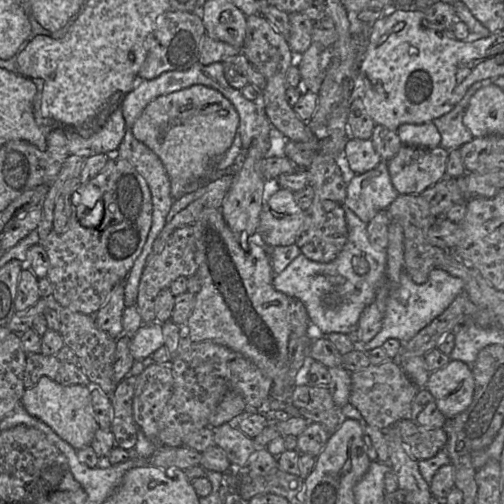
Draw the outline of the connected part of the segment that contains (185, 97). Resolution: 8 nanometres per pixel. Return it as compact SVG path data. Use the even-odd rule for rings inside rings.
M198 84L155 98L145 107L140 117L133 124L132 133L138 141L145 144L159 157L169 176L171 197L173 198L173 200L178 200L182 198L185 194L187 194L188 187L190 187L192 184L204 182L205 180L207 180L207 177L209 177L213 173L216 163L232 145L234 137L237 133L238 126L239 114L233 104L216 89Z

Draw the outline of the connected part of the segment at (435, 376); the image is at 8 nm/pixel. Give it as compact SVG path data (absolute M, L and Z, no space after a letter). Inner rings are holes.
M450 360L445 367L430 373L425 389L432 394L441 413L453 419L472 403L475 379L466 363Z

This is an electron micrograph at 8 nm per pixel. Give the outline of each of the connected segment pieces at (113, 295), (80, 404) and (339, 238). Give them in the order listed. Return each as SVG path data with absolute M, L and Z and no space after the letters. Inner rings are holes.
M124 281L119 282L112 289L103 306L95 313L95 323L101 330L109 336L117 339L124 334L123 328L123 311L125 309L125 288Z
M42 377L36 386L24 391L21 403L31 416L47 424L61 439L78 451L91 445L96 431L100 428L92 405L91 387L64 386L48 377Z
M318 153L306 172L308 185L314 190L314 197L311 206L305 211L295 244L308 259L328 263L338 256L347 242L348 229L345 218L347 184L335 159L328 154Z

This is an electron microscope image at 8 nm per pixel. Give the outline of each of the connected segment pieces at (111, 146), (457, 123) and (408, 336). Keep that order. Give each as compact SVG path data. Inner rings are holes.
M119 106L101 129L90 137L82 137L74 132L67 133L69 154L84 158L95 154L107 154L110 157L119 148L124 135L125 120Z
M483 80L472 84L450 112L433 120L441 135L440 146L442 148L451 151L473 140L472 133L463 124L463 116L473 94L491 81Z
M441 268L432 269L427 281L423 284L416 284L407 272L403 271L400 275L399 284L387 298L380 332L371 341L362 344L360 347L368 353L375 348L382 347L388 339L397 339L402 344L410 341L436 317L441 315L463 290L463 280L450 275Z

